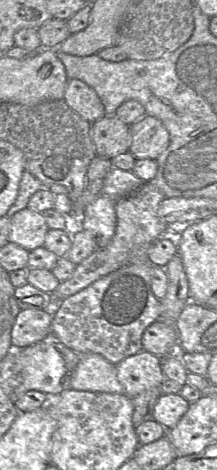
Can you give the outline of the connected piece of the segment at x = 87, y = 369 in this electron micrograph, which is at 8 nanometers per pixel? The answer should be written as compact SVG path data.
M96 353L80 354L80 360L72 374L73 390L125 394L117 378L116 365Z

